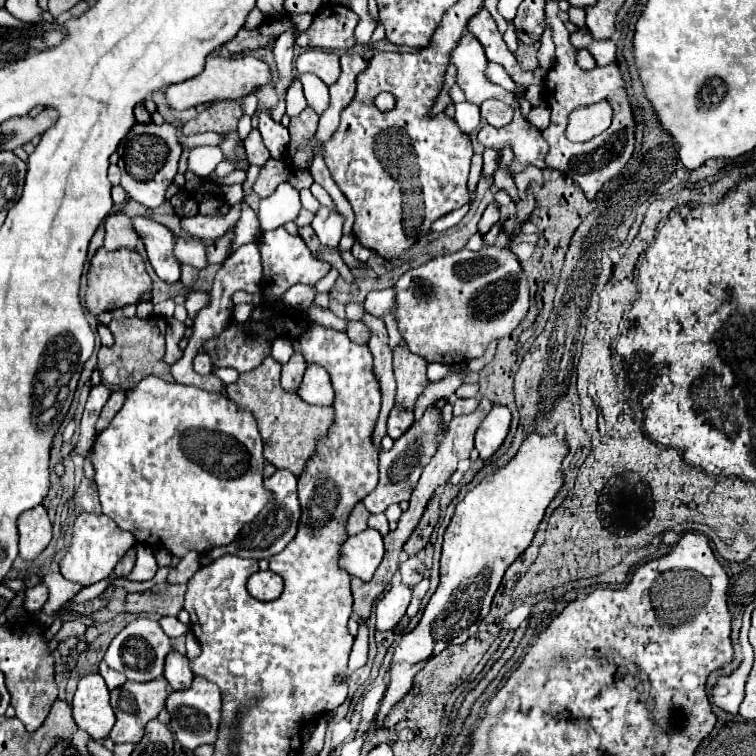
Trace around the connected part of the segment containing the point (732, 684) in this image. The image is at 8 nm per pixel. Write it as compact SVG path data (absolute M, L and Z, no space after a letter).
M740 636L740 646L742 646L742 664L726 674L726 676L720 676L714 690L712 690L712 698L714 698L714 704L722 710L726 710L728 714L736 716L738 714L738 706L742 702L742 696L744 696L744 682L746 682L746 676L748 676L748 670L752 668L752 646L748 640L744 640L748 636Z

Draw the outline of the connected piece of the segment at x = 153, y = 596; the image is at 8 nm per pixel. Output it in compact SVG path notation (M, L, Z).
M162 582L156 584L148 592L136 592L126 596L126 612L158 612L162 616L178 616L184 604L188 584L170 584Z

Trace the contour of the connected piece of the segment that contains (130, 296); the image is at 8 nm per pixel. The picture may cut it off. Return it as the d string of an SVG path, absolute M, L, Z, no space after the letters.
M98 248L90 262L88 270L88 282L86 282L86 308L90 314L98 316L102 312L112 312L116 308L128 306L138 302L140 294L152 290L152 280L146 272L144 258L128 248L120 248L114 252L108 252L106 248Z

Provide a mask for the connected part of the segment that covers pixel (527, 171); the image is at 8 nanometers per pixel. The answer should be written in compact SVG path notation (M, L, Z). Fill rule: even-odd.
M530 164L530 166L526 166L522 172L516 172L516 174L514 174L514 182L516 182L516 188L524 194L526 188L528 188L532 182L542 184L542 170Z

